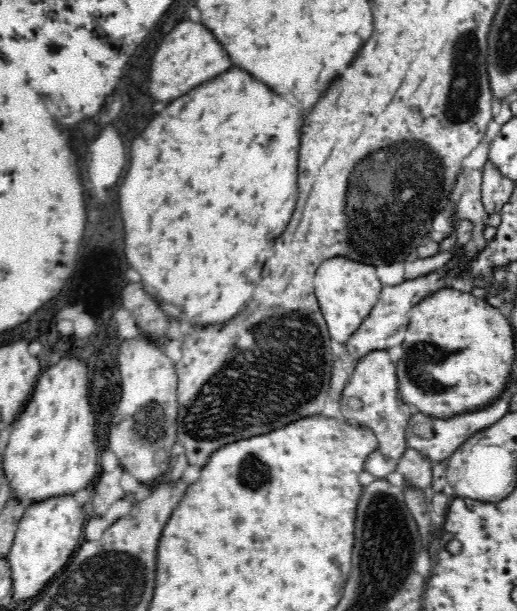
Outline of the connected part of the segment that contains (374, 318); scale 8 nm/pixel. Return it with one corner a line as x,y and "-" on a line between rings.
442,267
441,269
428,273
423,277
402,281
400,284
397,284
397,286
386,286
382,288
376,306
372,308
368,317
364,318
360,327
350,334
350,338
342,343
347,351
347,356
344,358
334,358
332,365
332,386
330,392
336,400
341,399
341,392
349,380
349,373
345,367
345,362
358,362
368,353
380,350
387,352
390,348
402,344
408,328
408,318
411,318
410,314
412,314
412,308
415,308
416,304
419,304
425,297
428,297
428,294
433,294
438,290
450,287
452,279
450,279
450,277
448,277
444,272
446,272
446,269

